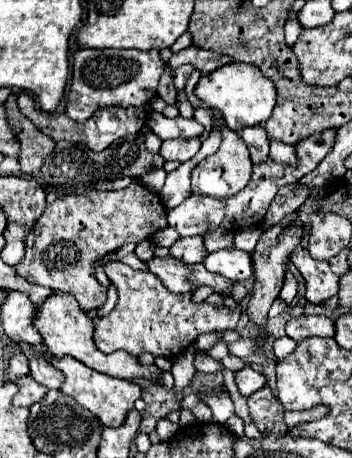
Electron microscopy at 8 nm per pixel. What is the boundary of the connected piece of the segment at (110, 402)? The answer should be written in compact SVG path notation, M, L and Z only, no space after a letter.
M71 357L63 359L51 359L53 367L63 371L65 379L61 383L61 391L69 397L73 397L79 405L89 409L105 427L119 427L125 421L125 415L133 409L133 403L141 397L139 385L127 379L115 379L115 377L105 377L103 373L97 373L89 367L85 367L81 361L75 361Z

